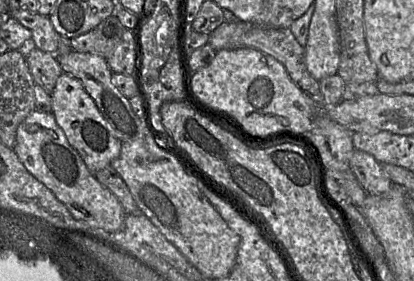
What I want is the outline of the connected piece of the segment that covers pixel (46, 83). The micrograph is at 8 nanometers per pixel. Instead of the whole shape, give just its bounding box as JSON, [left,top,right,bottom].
[18,40,63,94]

